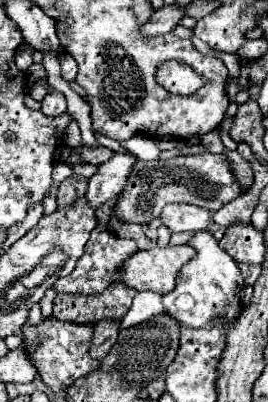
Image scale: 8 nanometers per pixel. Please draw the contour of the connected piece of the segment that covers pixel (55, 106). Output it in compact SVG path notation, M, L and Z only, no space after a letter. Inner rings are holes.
M51 92L45 96L45 100L41 102L41 112L45 112L45 116L61 116L67 110L67 102L65 96L59 92Z

